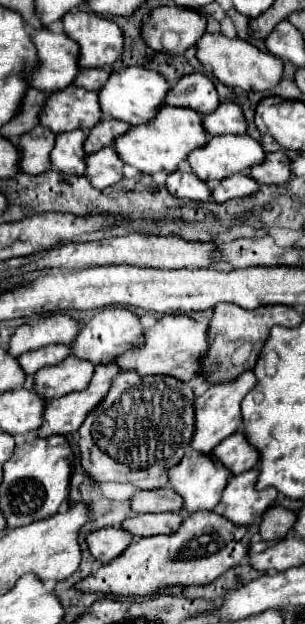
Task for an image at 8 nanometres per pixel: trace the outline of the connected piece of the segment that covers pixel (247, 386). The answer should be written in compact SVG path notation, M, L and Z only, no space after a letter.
M243 372L231 382L225 384L213 384L203 396L195 398L195 418L197 418L197 430L193 434L191 446L199 452L211 452L219 442L223 442L227 436L235 434L241 428L241 400L247 392L251 392L257 384L257 378L253 372Z

